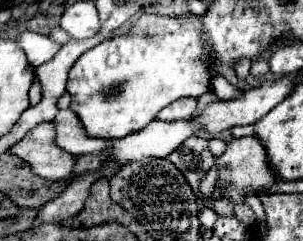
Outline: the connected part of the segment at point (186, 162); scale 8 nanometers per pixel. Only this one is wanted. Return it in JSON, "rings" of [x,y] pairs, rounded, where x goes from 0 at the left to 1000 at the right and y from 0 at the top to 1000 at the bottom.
{"rings":[[[627,564],[554,647],[554,664],[607,722],[640,805],[673,813],[660,797],[660,747],[693,697],[706,697],[706,639],[686,622],[686,581],[660,564]]]}

